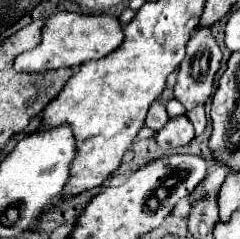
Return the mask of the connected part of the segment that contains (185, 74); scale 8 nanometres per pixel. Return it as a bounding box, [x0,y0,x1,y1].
[175,29,221,111]

